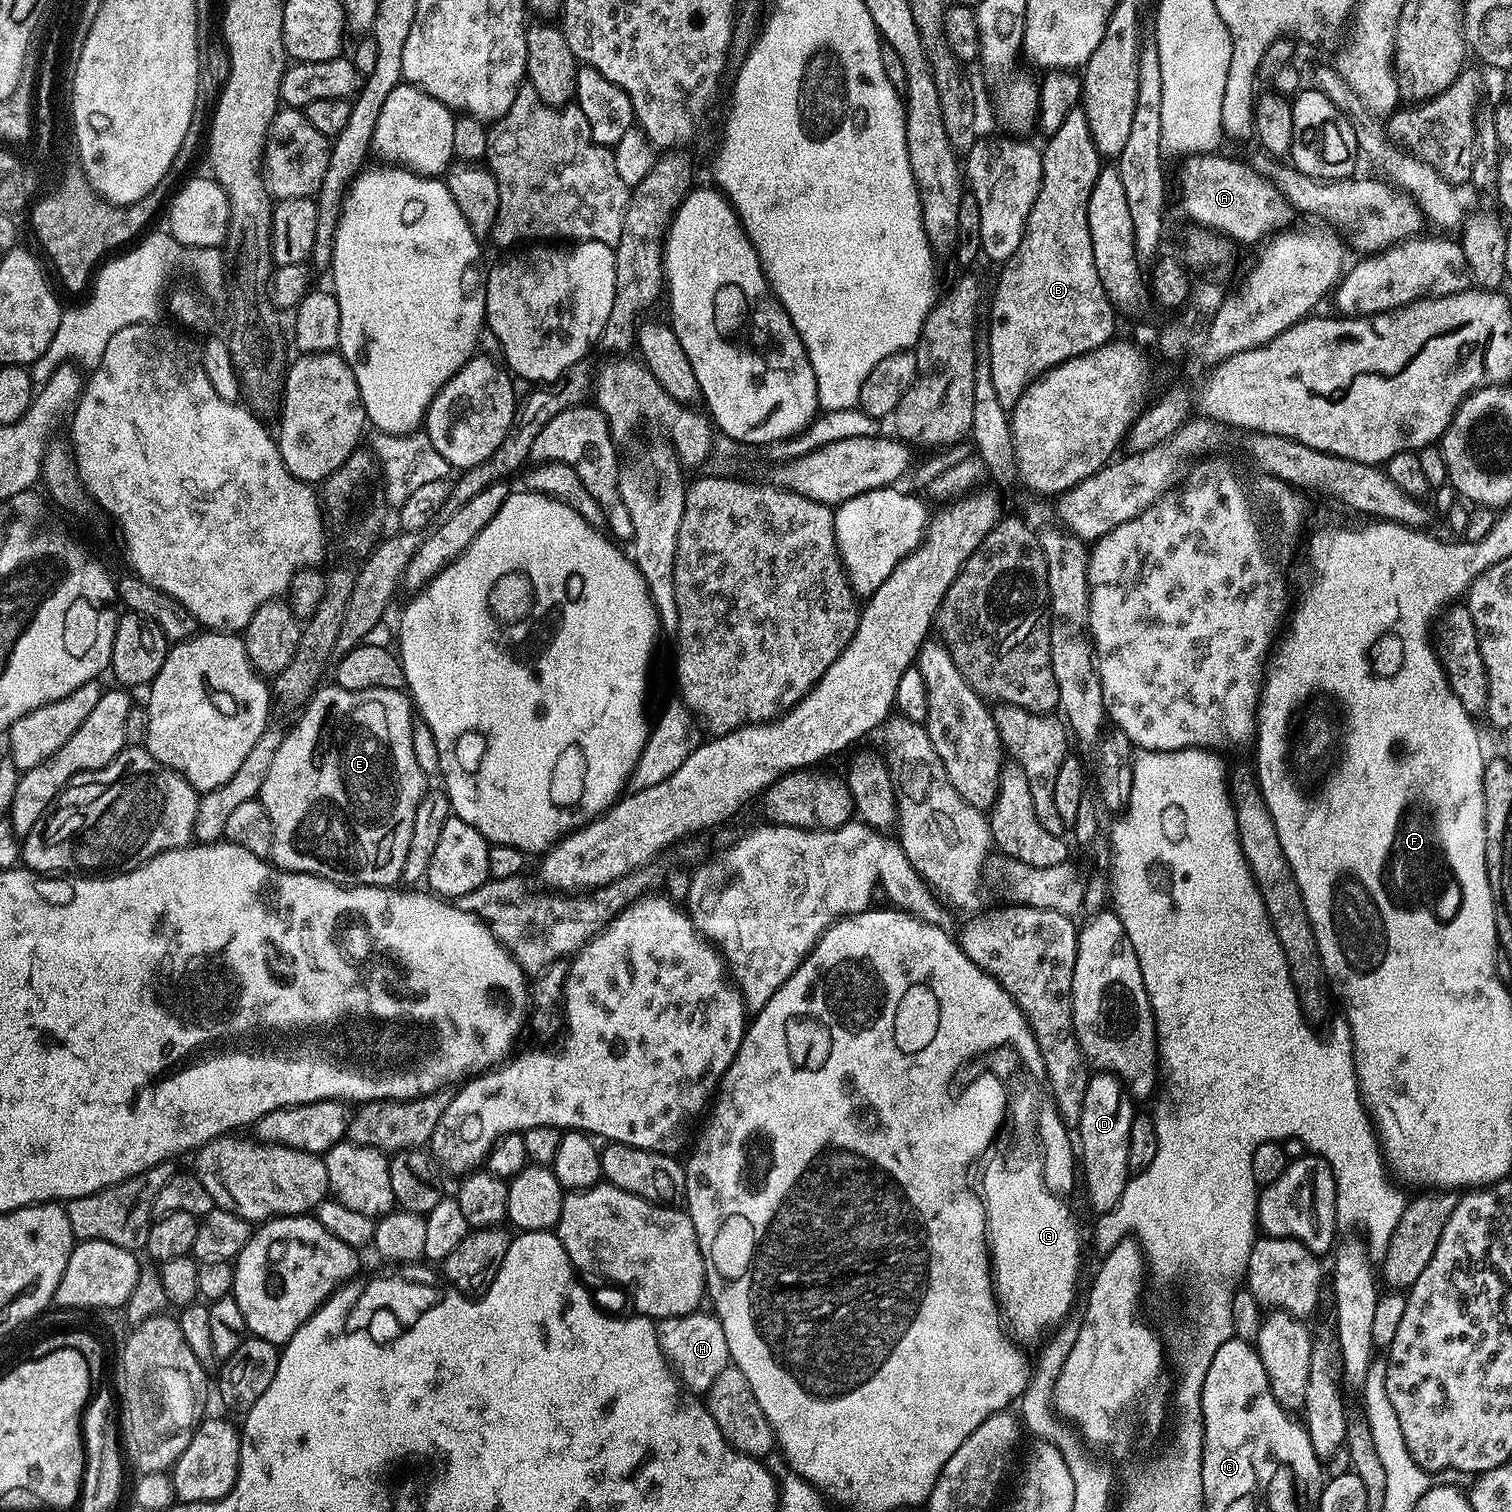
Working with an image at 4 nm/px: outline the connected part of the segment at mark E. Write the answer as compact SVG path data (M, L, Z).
M320 686L298 717L300 721L283 733L258 797L274 826L271 863L286 872L314 874L345 886L395 885L396 879L404 875L414 813L426 791L426 777L414 754L411 699L398 688L348 690Z

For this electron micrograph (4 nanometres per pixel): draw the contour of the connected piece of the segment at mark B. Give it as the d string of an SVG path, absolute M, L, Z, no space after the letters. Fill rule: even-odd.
M1077 110L1066 114L1066 122L1058 126L1047 137L1048 145L1042 148L1042 186L1038 190L1038 198L1034 198L1034 206L1030 210L1030 218L1026 222L1026 230L1022 242L1018 242L1018 250L1014 250L1012 257L1003 261L1000 277L996 280L996 297L992 300L992 330L987 331L990 342L990 378L994 378L994 391L998 394L998 402L1006 409L1015 408L1022 398L1022 394L1049 368L1057 368L1062 362L1070 358L1078 358L1098 346L1109 343L1113 339L1112 331L1116 328L1116 316L1114 305L1109 300L1102 282L1098 278L1098 270L1094 270L1094 246L1090 246L1090 222L1088 221L1088 207L1090 206L1090 194L1094 190L1094 182L1098 182L1098 174L1102 167L1102 157L1094 142L1090 138L1090 126L1086 122L1086 114L1083 110Z

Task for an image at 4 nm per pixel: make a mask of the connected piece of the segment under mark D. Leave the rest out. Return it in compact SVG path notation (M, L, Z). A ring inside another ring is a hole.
M1102 1071L1089 1075L1086 1098L1082 1098L1078 1156L1082 1161L1082 1188L1088 1191L1088 1204L1096 1214L1114 1210L1122 1198L1122 1190L1126 1190L1128 1185L1130 1122L1133 1115L1134 1101L1117 1076Z

